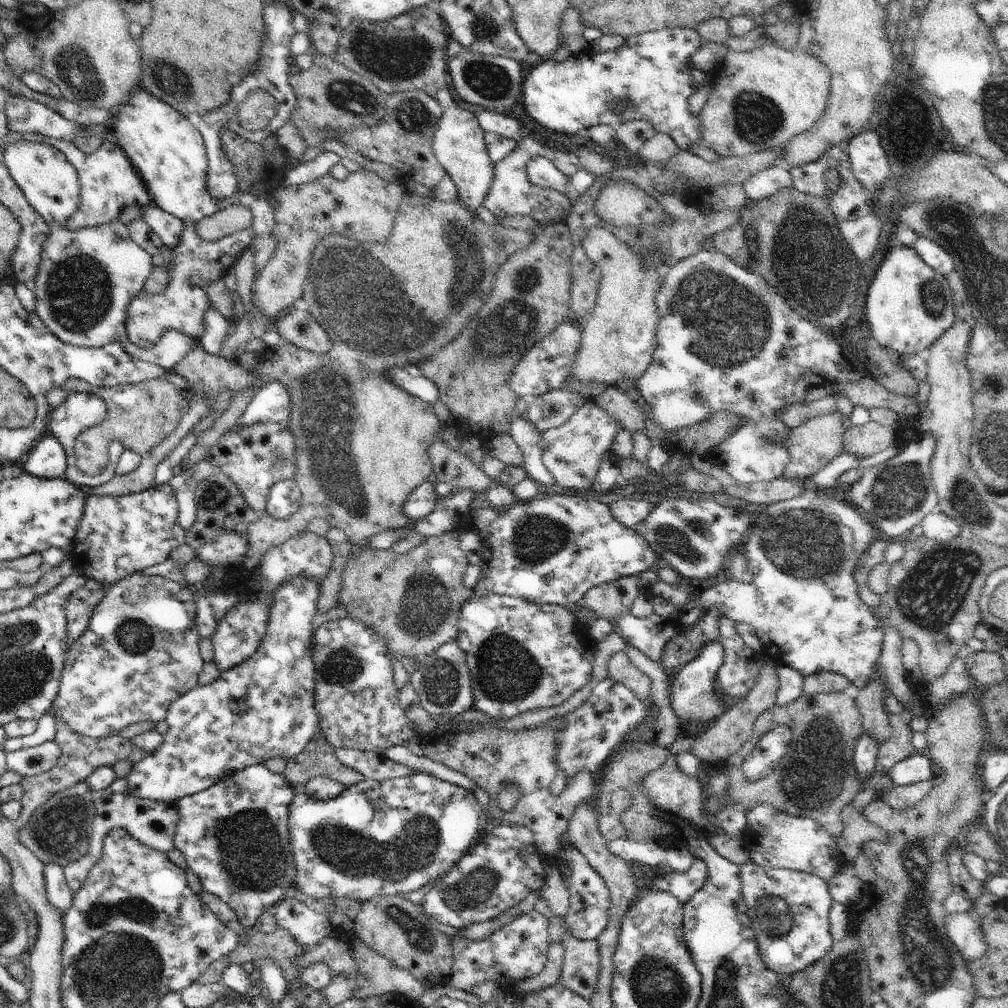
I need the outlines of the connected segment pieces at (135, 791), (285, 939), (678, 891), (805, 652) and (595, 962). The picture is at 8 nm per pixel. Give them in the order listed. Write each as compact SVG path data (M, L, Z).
M294 578L294 580L288 580L284 582L284 586L280 586L274 594L274 606L270 608L270 620L268 620L268 628L258 650L248 658L244 660L238 666L232 666L231 670L226 670L219 674L218 678L210 684L205 686L194 686L187 694L180 696L175 702L172 702L168 708L168 713L164 720L168 723L168 732L163 736L164 740L160 744L160 748L156 752L149 754L143 760L140 760L137 764L134 764L128 775L124 778L126 780L126 786L128 786L128 794L132 794L134 798L148 799L158 802L170 802L175 804L178 800L185 798L186 796L193 796L198 792L207 790L210 786L217 784L224 778L229 778L234 772L244 770L253 765L263 764L270 758L283 757L288 760L296 757L300 752L304 751L306 744L310 742L310 738L319 732L320 718L316 713L316 698L314 693L314 686L316 686L316 662L312 658L312 640L315 633L313 627L313 620L316 615L316 602L318 602L318 596L320 596L321 582L316 582L312 578Z
M244 928L243 930L247 940L244 943L238 943L236 948L234 948L234 950L227 956L218 958L215 962L212 962L212 964L208 966L208 969L204 970L203 974L200 974L200 978L198 978L197 982L200 982L200 984L221 983L224 970L226 970L228 966L244 965L247 962L262 963L267 958L274 959L279 967L285 969L284 976L287 979L294 980L300 974L302 969L298 968L298 966L294 966L294 964L296 964L296 960L304 954L305 950L311 949L302 948L302 946L292 938L292 934L290 934L288 930L276 928L276 930L270 934L254 932L252 928Z
M694 858L694 862L684 873L672 873L667 877L658 875L653 878L650 889L651 891L669 891L684 904L704 886L707 877L706 862L700 858Z
M823 489L817 490L802 490L802 494L797 494L789 500L781 502L774 502L764 506L759 512L754 526L750 528L751 533L747 543L742 546L742 551L746 558L746 566L748 572L753 576L752 583L742 583L734 578L729 578L722 584L716 584L712 588L702 591L692 601L688 601L683 607L680 613L681 623L684 627L694 626L702 616L708 611L708 608L716 608L720 610L722 617L731 619L735 624L746 623L752 626L756 632L756 636L760 638L760 643L764 648L764 655L766 655L774 664L784 664L785 666L792 666L793 670L798 670L803 678L810 676L810 674L820 674L820 672L834 672L838 673L844 678L848 678L848 681L859 689L864 688L872 678L876 678L880 673L883 676L884 673L880 668L880 656L882 651L882 642L884 641L884 627L880 623L880 620L876 618L874 612L860 599L858 593L858 584L854 579L854 571L856 570L856 564L858 564L858 558L877 542L876 535L879 534L877 527L872 523L868 522L864 514L856 507L849 504L845 499L836 500L832 496L828 496Z
M567 929L562 941L565 954L559 982L589 1000L595 994L599 978L600 944L597 940L573 938Z

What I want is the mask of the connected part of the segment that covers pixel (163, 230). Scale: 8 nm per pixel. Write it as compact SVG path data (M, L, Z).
M154 204L142 206L142 220L144 225L152 228L158 239L165 245L170 245L182 238L184 222L180 218L173 217L172 214L160 210Z

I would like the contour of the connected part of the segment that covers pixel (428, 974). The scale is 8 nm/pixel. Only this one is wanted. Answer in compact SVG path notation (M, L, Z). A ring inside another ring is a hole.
M403 895L373 897L362 901L362 908L353 923L351 934L377 954L386 956L398 969L408 970L427 989L445 983L450 977L453 962L451 937L440 930L442 926L437 921Z

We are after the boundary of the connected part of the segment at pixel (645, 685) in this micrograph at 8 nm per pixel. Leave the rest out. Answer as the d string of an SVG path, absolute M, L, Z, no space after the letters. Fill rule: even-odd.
M626 651L612 655L608 664L608 678L632 690L640 701L649 701L652 680L639 668L633 666L627 656Z

